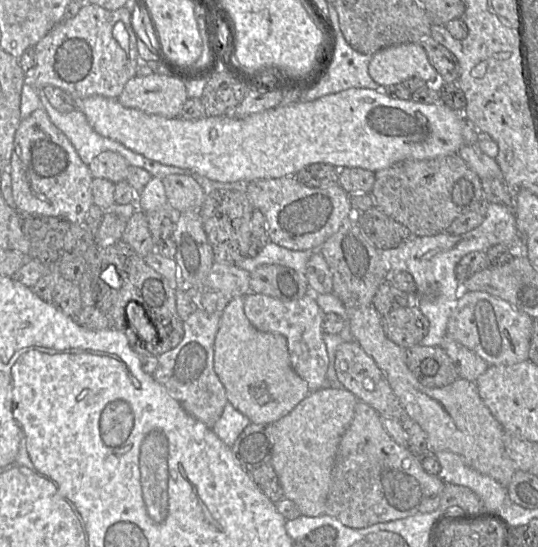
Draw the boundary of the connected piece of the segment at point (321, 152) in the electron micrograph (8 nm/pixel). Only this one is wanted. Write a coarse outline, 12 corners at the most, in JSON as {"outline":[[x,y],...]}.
{"outline":[[349,88],[246,117],[76,106],[222,183],[458,153],[463,112]]}

